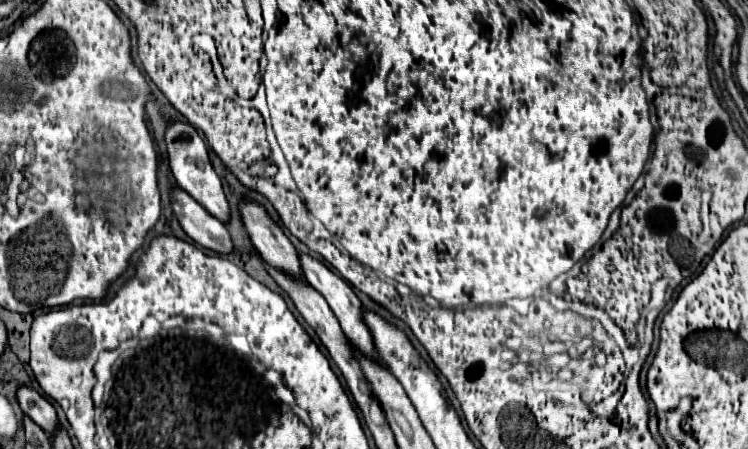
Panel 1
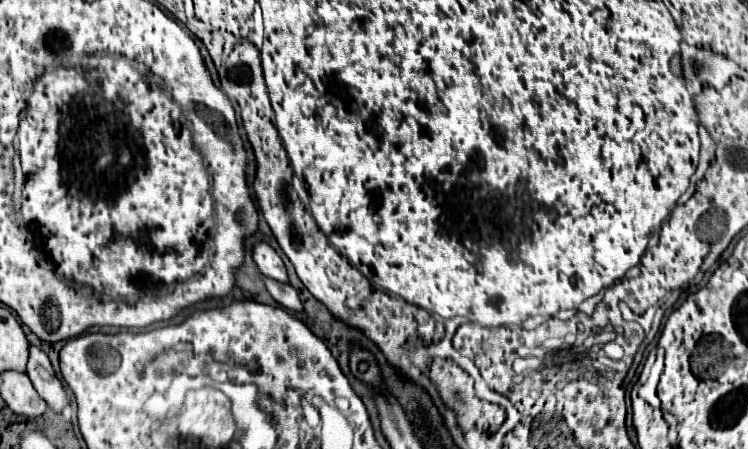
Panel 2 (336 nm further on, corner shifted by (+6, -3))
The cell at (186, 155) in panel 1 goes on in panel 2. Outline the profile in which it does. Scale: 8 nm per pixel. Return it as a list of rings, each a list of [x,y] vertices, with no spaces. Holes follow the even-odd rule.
[[[254,243],[250,247],[250,255],[252,255],[252,259],[254,259],[254,263],[256,263],[256,267],[260,269],[262,275],[266,275],[266,277],[270,277],[274,281],[280,281],[280,283],[282,281],[288,283],[284,263],[282,263],[282,259],[276,255],[276,251],[270,245]]]

